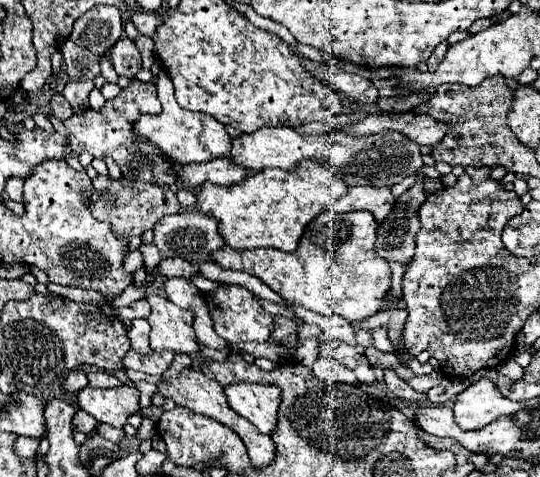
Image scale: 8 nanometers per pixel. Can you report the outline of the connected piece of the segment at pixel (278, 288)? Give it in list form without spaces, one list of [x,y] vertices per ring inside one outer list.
[[[332,209],[322,211],[304,231],[300,245],[294,253],[282,253],[278,249],[218,249],[212,253],[212,259],[222,269],[238,269],[246,271],[260,281],[264,281],[272,291],[276,291],[282,299],[294,305],[302,305],[310,311],[316,311],[320,315],[340,315],[348,319],[350,323],[364,321],[372,317],[376,311],[380,311],[386,293],[390,291],[390,267],[388,263],[378,257],[374,251],[376,243],[376,229],[378,223],[370,211],[352,211],[352,213],[334,213]]]

